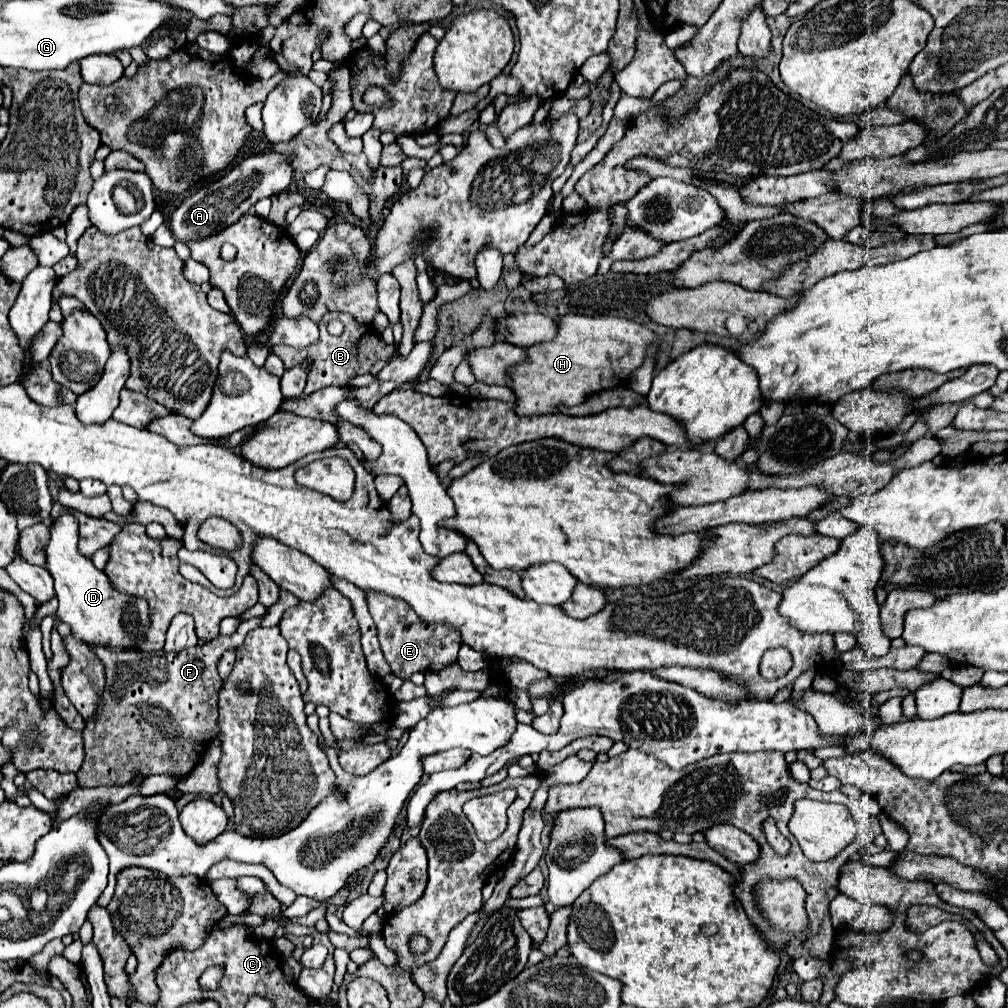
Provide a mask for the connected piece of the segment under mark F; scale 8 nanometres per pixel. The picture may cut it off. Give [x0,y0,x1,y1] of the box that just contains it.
[76,616,264,788]

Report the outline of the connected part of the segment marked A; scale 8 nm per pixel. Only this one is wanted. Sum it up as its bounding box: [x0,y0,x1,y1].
[168,152,294,242]

